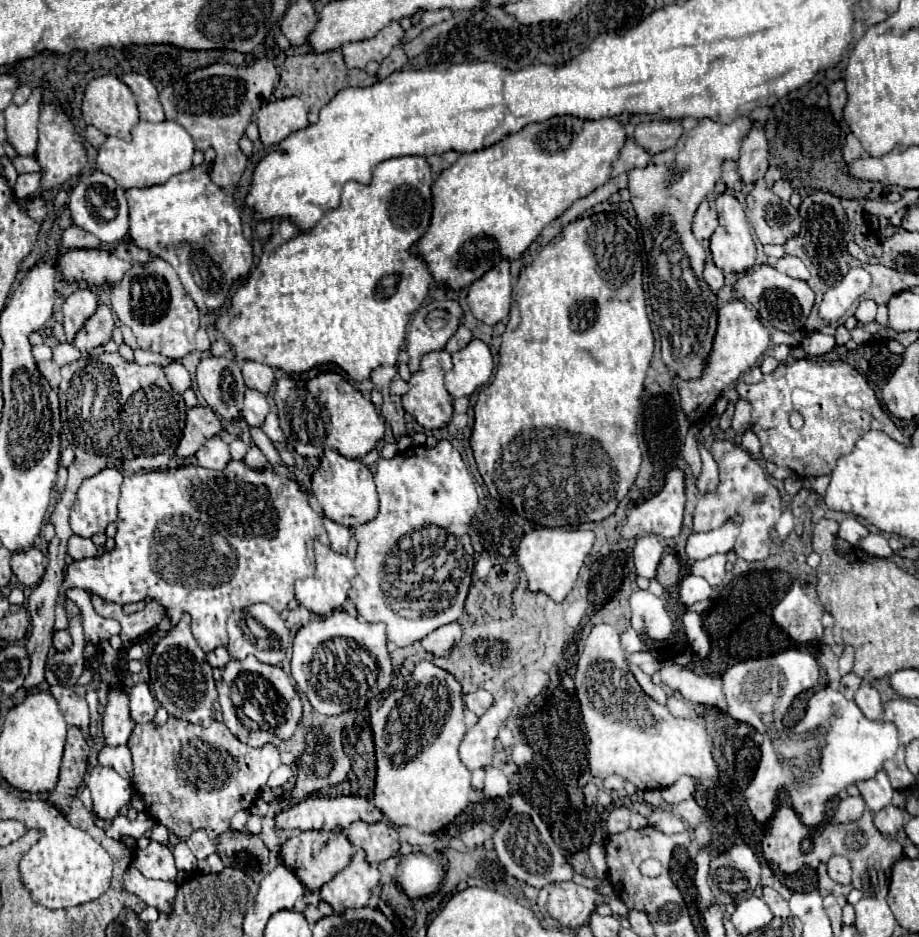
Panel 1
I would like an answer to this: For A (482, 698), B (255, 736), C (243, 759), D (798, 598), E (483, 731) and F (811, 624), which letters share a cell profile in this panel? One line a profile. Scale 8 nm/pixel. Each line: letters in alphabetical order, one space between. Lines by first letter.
A
B
C
D F
E

